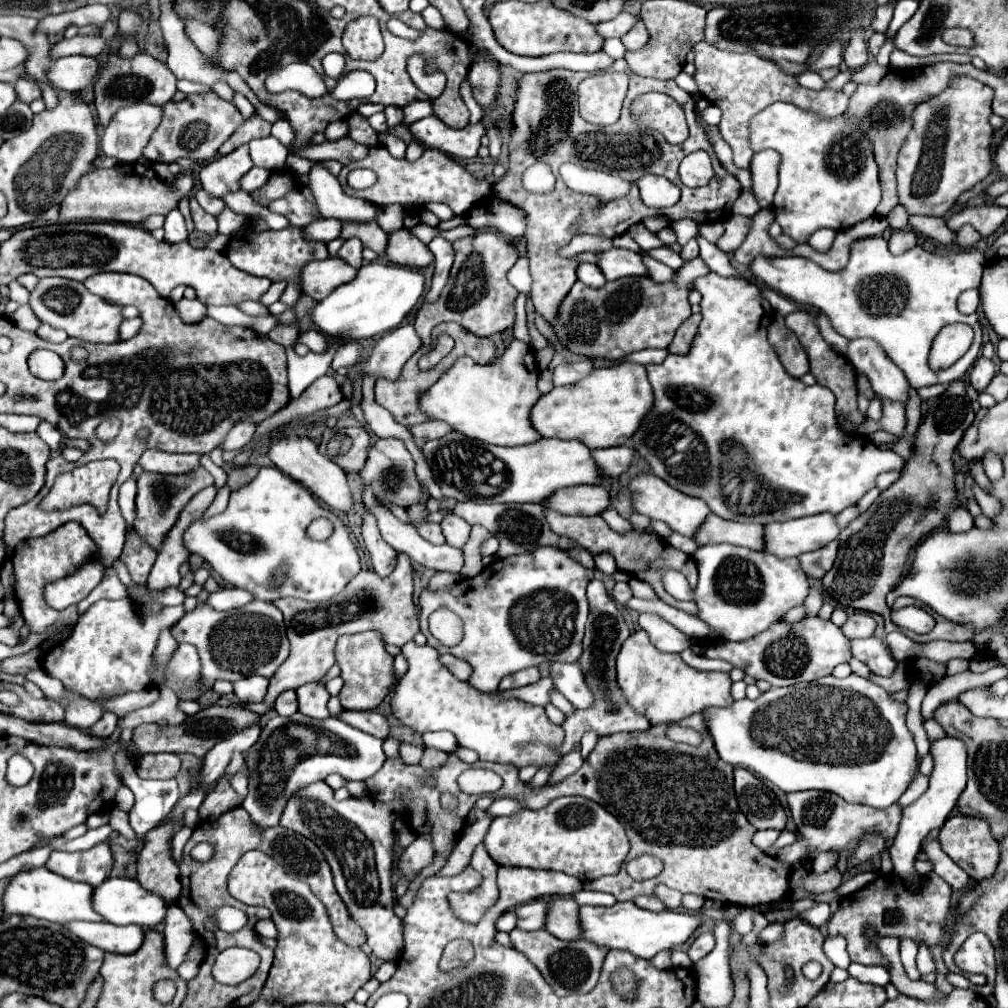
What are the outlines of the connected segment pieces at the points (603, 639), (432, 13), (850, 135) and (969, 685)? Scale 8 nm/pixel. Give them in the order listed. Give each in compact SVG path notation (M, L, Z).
M593 579L587 587L587 599L589 599L589 619L585 625L585 637L583 637L583 653L579 657L579 665L585 677L587 687L595 695L595 701L587 709L575 709L573 713L565 715L565 721L561 723L565 731L565 739L561 747L557 747L559 753L569 753L575 745L579 745L585 731L597 731L597 735L611 735L619 731L645 731L649 729L649 719L641 713L637 713L625 699L621 687L617 685L617 671L615 671L615 659L621 651L623 641L631 635L621 611L607 595L607 589L601 581Z
M429 5L421 15L423 15L423 19L425 19L425 23L427 23L429 27L439 29L439 31L445 31L445 29L447 29L447 25L445 25L445 21L443 21L441 13L439 13L437 9L433 9L431 5Z
M773 103L751 119L751 147L755 153L763 149L781 153L773 213L783 233L791 239L803 243L817 225L843 231L875 215L881 187L871 141L845 115L821 119L789 103Z
M991 667L985 673L973 673L973 671L963 671L957 673L953 677L945 677L939 683L931 685L923 705L921 705L921 715L927 719L931 717L931 713L945 701L955 701L963 691L973 689L973 687L983 687L983 685L991 685L999 679L1003 679L1007 675L1005 667Z

